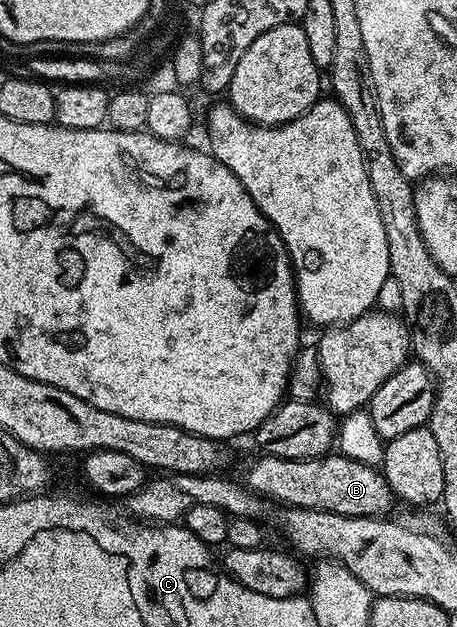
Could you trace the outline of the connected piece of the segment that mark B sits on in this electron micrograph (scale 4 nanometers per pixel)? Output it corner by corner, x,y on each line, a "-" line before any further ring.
339,453
319,455
316,459
283,459
265,454
261,454
259,458
249,465
248,472
242,476
242,482
244,486
257,491
260,495
265,495
274,503
286,507
329,511
339,515
375,515
377,517
387,516
391,512
388,510
391,509
392,503
394,504
390,485
384,480
383,474
371,463
354,461

